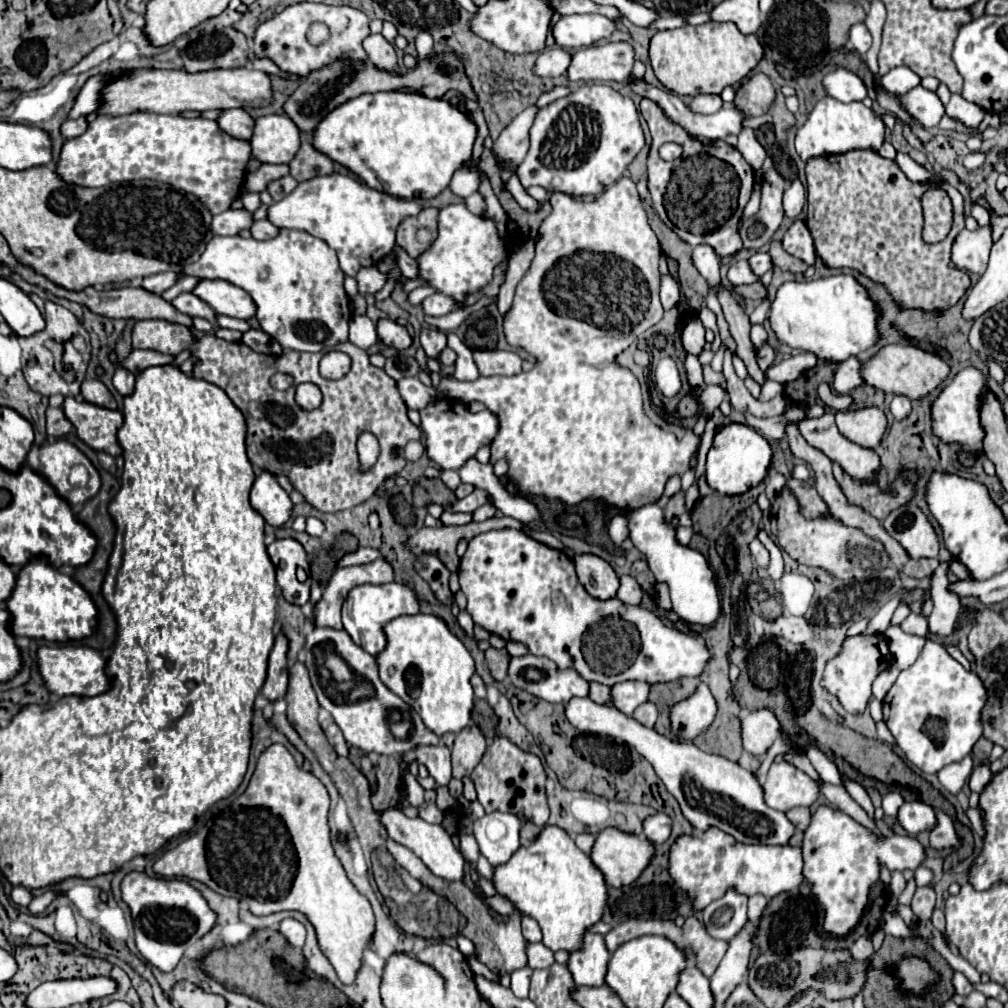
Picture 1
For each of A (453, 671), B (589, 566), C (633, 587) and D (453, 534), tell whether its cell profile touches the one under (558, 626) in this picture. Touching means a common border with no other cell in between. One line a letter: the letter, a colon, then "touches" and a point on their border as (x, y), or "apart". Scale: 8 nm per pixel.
A: apart
B: touches (584, 587)
C: touches (625, 602)
D: touches (496, 529)

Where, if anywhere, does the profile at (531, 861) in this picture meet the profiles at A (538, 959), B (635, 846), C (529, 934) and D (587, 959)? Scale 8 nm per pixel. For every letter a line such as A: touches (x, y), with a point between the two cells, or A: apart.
A: touches (547, 947)
B: touches (597, 869)
C: touches (537, 925)
D: touches (580, 942)

